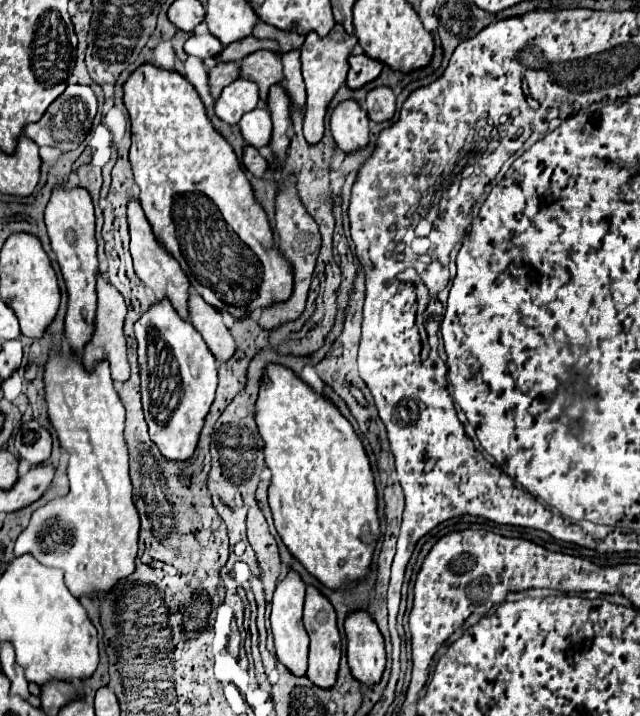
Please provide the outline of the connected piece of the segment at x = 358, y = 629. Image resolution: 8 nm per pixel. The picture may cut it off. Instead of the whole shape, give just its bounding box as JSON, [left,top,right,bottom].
[344,610,386,684]

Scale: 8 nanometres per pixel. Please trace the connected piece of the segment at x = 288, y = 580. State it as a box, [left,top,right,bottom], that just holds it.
[272,570,308,674]

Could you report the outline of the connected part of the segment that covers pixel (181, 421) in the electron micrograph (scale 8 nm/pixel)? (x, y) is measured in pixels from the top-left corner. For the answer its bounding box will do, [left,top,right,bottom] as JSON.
[134,298,216,460]

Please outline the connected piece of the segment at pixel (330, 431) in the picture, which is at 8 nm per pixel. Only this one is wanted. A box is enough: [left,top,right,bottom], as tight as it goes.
[254,364,380,588]

